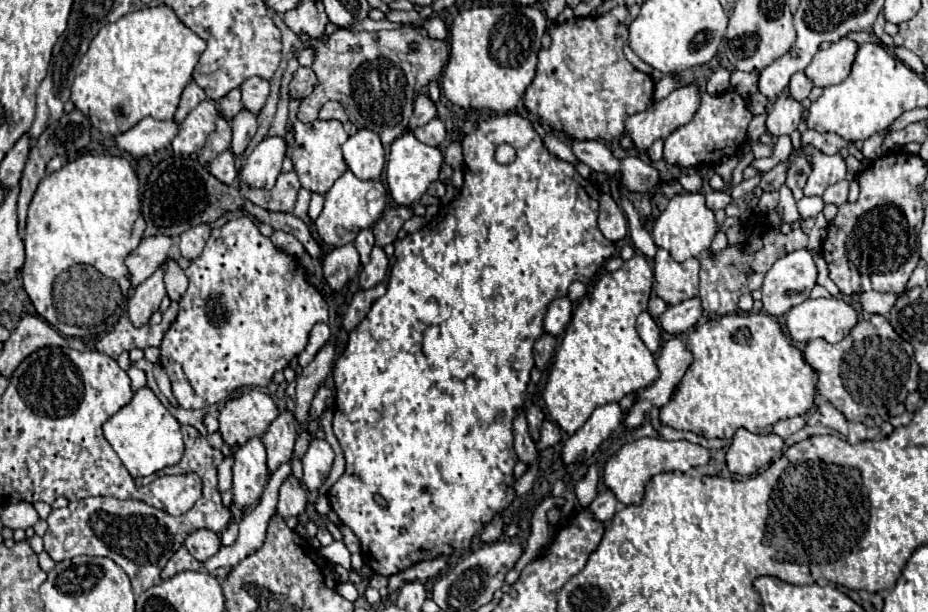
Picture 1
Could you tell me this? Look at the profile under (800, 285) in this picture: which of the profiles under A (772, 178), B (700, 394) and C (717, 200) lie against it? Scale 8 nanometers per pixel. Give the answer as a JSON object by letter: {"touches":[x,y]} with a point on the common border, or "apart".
{"A":"apart","B":{"touches":[768,314]},"C":"apart"}

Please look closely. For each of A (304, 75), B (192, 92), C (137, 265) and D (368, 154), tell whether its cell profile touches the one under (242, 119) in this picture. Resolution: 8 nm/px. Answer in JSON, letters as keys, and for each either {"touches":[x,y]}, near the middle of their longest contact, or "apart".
{"A":"apart","B":"apart","C":"apart","D":"apart"}

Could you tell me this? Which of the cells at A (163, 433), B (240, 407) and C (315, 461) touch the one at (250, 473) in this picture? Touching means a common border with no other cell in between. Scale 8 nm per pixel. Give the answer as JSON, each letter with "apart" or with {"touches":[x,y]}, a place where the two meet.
{"A":"apart","B":{"touches":[246,441]},"C":"apart"}

